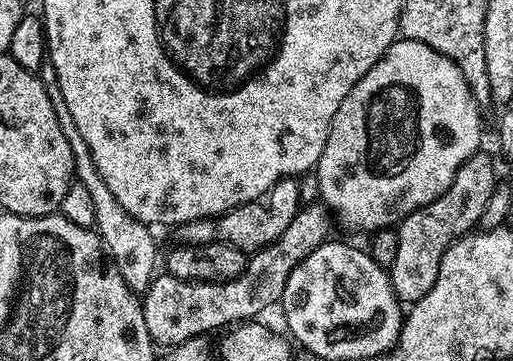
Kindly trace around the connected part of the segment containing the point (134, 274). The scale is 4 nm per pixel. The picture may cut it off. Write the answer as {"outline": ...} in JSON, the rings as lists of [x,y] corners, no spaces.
{"outline":[[[45,63],[40,68],[40,81],[43,89],[49,95],[50,106],[57,115],[58,126],[61,127],[61,133],[65,135],[66,142],[70,145],[71,156],[74,158],[75,170],[73,175],[82,186],[89,191],[90,199],[94,205],[94,230],[101,240],[103,249],[112,256],[114,264],[113,269],[119,273],[123,281],[126,282],[129,289],[140,294],[147,291],[149,285],[155,280],[158,268],[158,254],[156,250],[156,242],[151,234],[153,232],[147,225],[141,223],[140,220],[134,218],[128,210],[123,209],[122,204],[118,202],[118,198],[114,197],[110,188],[106,186],[102,176],[98,174],[96,165],[94,164],[93,155],[90,154],[90,148],[82,139],[82,134],[78,131],[78,126],[71,117],[70,110],[67,109],[66,98],[62,95],[62,88],[58,84],[57,71],[54,66]]]}

